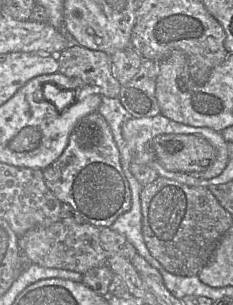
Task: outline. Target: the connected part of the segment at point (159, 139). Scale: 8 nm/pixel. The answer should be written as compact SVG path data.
M163 134L155 136L151 145L156 158L168 171L200 173L216 158L214 146L201 135Z

